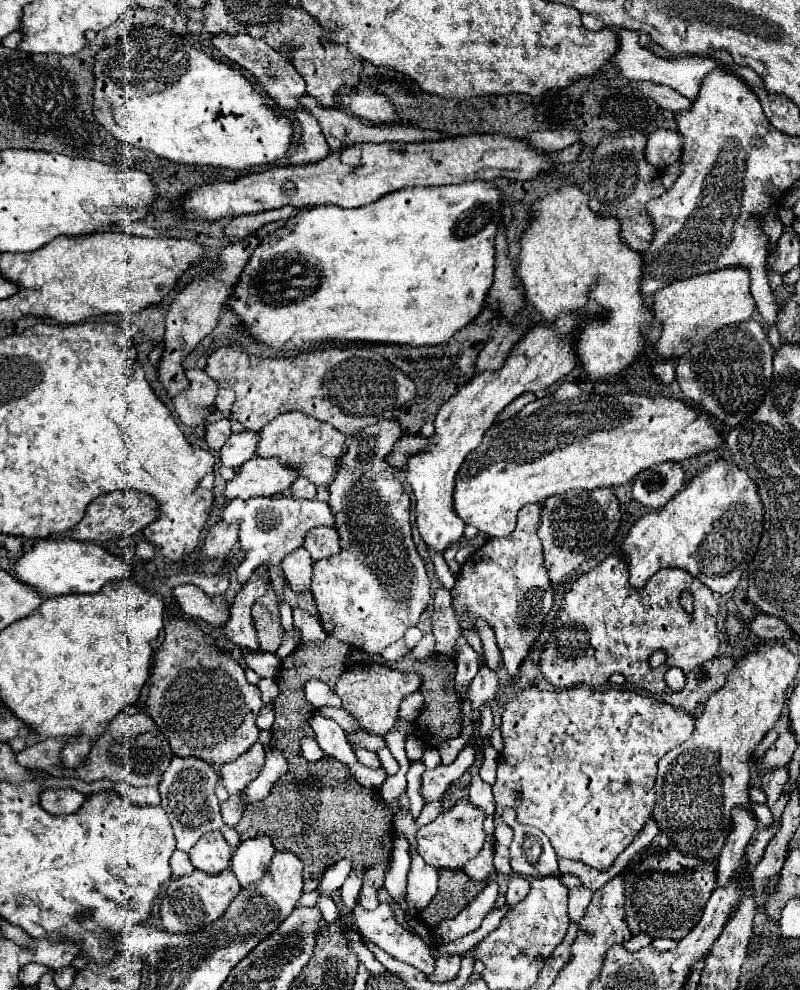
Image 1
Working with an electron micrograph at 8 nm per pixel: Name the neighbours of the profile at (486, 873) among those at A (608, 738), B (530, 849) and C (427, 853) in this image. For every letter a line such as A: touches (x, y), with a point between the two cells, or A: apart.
A: touches (493, 856)
B: apart
C: touches (476, 855)

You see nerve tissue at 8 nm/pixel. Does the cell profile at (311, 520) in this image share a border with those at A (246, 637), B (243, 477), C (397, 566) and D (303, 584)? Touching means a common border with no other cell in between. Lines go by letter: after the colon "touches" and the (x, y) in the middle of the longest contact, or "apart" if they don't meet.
A: touches (248, 579)
B: touches (253, 497)
C: touches (333, 514)
D: touches (282, 560)

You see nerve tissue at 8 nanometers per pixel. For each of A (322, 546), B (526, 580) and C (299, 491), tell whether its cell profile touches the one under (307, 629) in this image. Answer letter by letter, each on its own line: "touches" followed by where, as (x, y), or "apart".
A: apart
B: apart
C: apart

